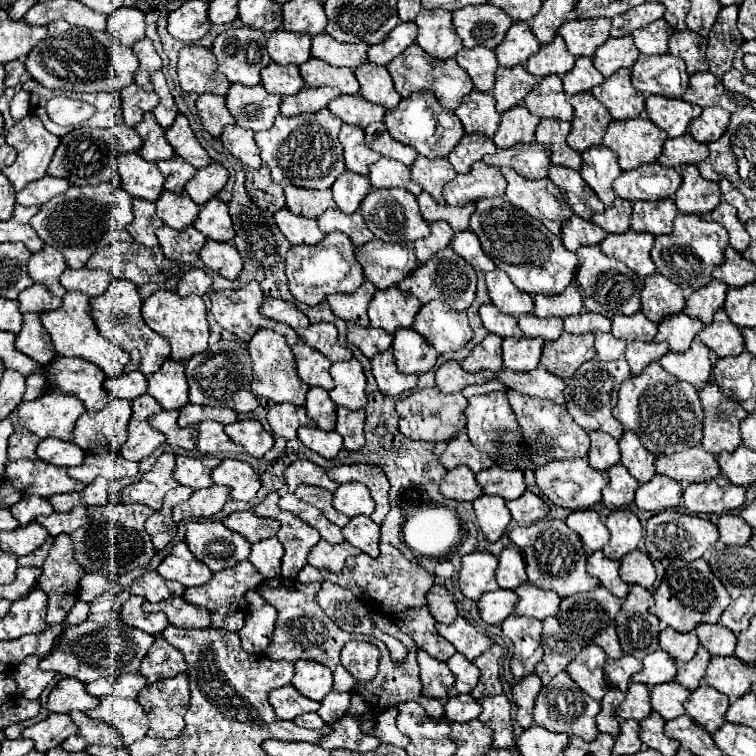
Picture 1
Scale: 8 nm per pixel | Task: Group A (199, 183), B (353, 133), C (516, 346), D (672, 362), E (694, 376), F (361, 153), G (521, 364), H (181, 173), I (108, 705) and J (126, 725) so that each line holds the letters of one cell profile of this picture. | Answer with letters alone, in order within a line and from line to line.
A
B F
C G
D E
H
I J

